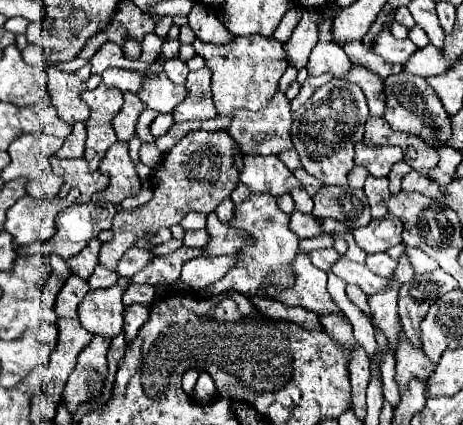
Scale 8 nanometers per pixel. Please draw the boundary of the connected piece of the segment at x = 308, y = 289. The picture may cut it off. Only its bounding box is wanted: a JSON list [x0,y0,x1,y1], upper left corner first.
[269,251,345,317]

